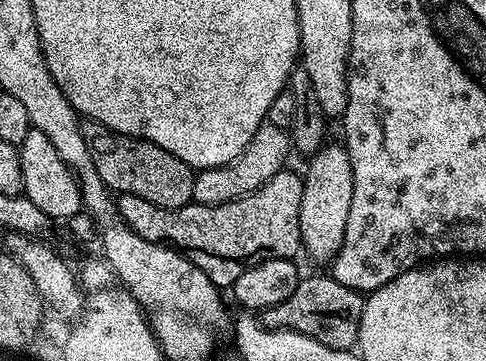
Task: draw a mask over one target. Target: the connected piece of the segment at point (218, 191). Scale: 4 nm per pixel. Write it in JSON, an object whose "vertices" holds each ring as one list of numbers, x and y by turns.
{"vertices":[[268,123,261,125,259,131,247,143,243,155,223,167,211,167,202,169,193,178,193,201,199,205,222,205,228,201,234,201,240,197,245,197,248,193,253,193,271,175,282,172,286,168,285,160,291,154,291,142,289,134,284,129,275,127]]}

